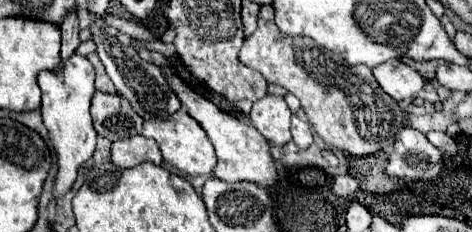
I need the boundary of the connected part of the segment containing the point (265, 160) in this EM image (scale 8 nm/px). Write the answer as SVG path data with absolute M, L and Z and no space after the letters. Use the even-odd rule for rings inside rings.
M170 64L162 66L162 74L166 76L172 92L178 96L182 106L186 106L186 112L190 116L194 116L194 120L208 132L208 138L214 144L216 156L218 156L218 164L214 168L216 178L220 178L224 182L252 182L252 184L256 184L256 186L260 186L264 190L272 190L272 188L278 186L278 170L276 170L274 158L270 154L270 146L254 126L248 126L244 122L240 122L238 118L222 112L208 98L204 98L198 92L194 92L176 74L176 70Z

